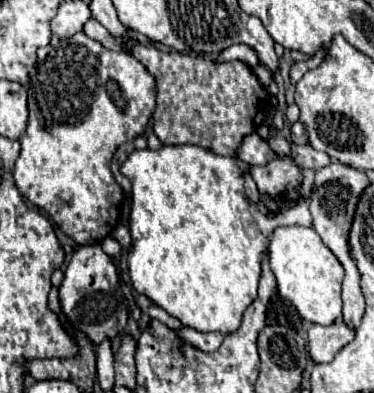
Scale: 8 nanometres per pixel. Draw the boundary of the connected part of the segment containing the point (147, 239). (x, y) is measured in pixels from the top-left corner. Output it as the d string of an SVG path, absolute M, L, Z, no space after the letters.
M163 145L155 151L133 151L121 165L121 173L133 183L129 217L132 243L127 257L131 283L155 305L197 331L233 333L241 323L243 311L257 299L261 261L269 253L269 237L273 229L291 225L312 227L309 204L313 189L308 199L300 199L296 206L275 217L267 217L245 197L243 171L235 157L221 157L207 147Z

